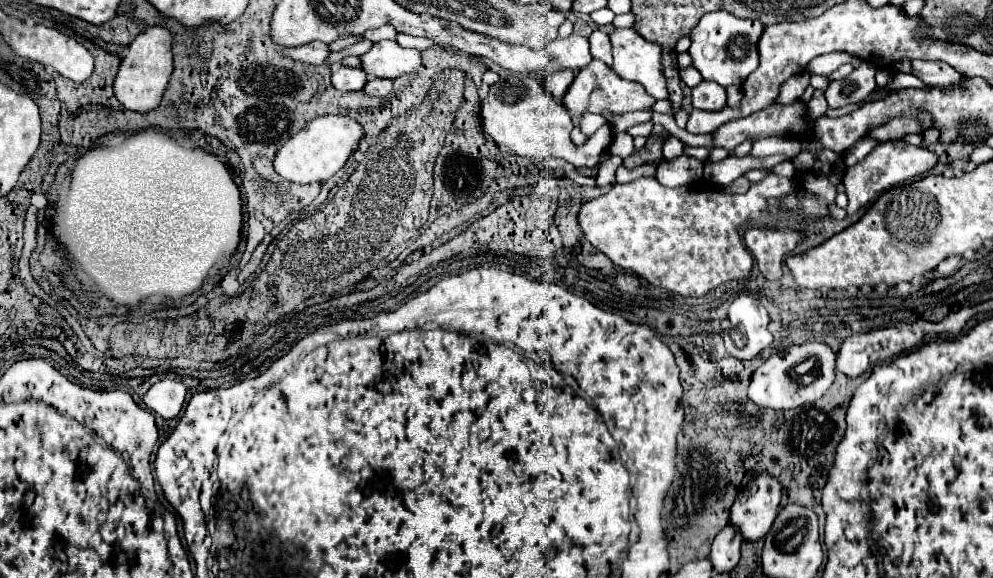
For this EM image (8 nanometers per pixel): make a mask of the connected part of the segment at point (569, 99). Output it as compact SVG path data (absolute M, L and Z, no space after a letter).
M594 60L592 64L588 64L586 68L582 68L576 74L574 82L570 84L568 92L562 98L562 104L568 110L568 114L574 118L574 122L578 122L586 112L600 114L608 120L610 116L616 116L616 114L626 114L626 112L636 112L636 110L652 110L654 98L644 90L644 86L640 86L636 82L622 80L604 62Z

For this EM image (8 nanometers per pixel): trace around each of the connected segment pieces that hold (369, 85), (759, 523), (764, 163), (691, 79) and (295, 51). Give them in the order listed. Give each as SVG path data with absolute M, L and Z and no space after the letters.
M370 78L364 86L364 92L368 92L370 96L388 96L388 94L392 94L392 80Z
M758 474L748 482L732 504L730 522L740 526L746 540L764 538L778 514L782 484L770 474Z
M782 154L768 156L768 158L752 158L752 156L738 158L738 156L728 156L722 162L706 164L704 166L704 178L708 182L712 182L712 184L728 186L736 178L740 178L746 170L752 170L752 168L772 168L772 166L784 162L784 160L786 160L786 156L782 156Z
M694 66L682 68L682 70L680 70L680 78L682 78L682 82L684 82L686 86L690 86L690 88L694 88L696 84L700 84L700 82L702 82L700 72L698 72Z
M310 42L310 44L294 46L294 48L280 48L280 52L290 60L298 60L298 62L306 62L306 64L322 64L326 60L326 56L330 54L330 50L324 42Z

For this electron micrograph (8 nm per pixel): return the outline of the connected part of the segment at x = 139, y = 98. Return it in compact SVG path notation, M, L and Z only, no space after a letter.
M152 26L140 32L130 44L120 60L118 74L114 78L114 94L126 110L150 112L154 110L166 90L166 84L172 76L172 38L170 32L162 26Z

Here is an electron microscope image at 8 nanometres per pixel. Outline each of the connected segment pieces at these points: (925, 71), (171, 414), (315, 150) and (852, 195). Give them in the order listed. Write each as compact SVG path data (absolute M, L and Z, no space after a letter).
M914 60L912 62L912 74L920 78L926 86L950 86L962 80L962 74L952 70L944 62L924 62L924 60Z
M162 378L142 396L142 400L150 412L156 412L164 420L172 420L180 414L184 406L186 388L182 382L176 382L172 378Z
M318 116L308 122L298 134L294 134L284 146L278 148L274 156L274 170L284 180L296 184L312 184L330 180L348 160L348 156L356 150L362 140L362 126L346 116Z
M880 142L864 160L860 160L858 164L850 166L844 174L844 186L846 186L846 194L848 194L848 214L856 214L860 208L870 206L872 202L876 202L886 190L902 184L904 180L910 180L914 176L924 174L926 170L934 168L934 164L938 162L938 156L932 154L926 148L918 148L912 146L908 142Z

